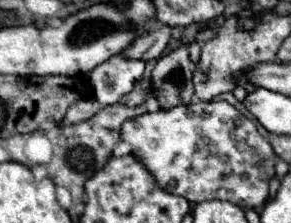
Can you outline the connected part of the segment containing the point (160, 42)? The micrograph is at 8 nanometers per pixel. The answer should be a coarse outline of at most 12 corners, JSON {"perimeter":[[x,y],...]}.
{"perimeter":[[171,28],[139,34],[125,50],[129,60],[155,60],[171,38]]}

